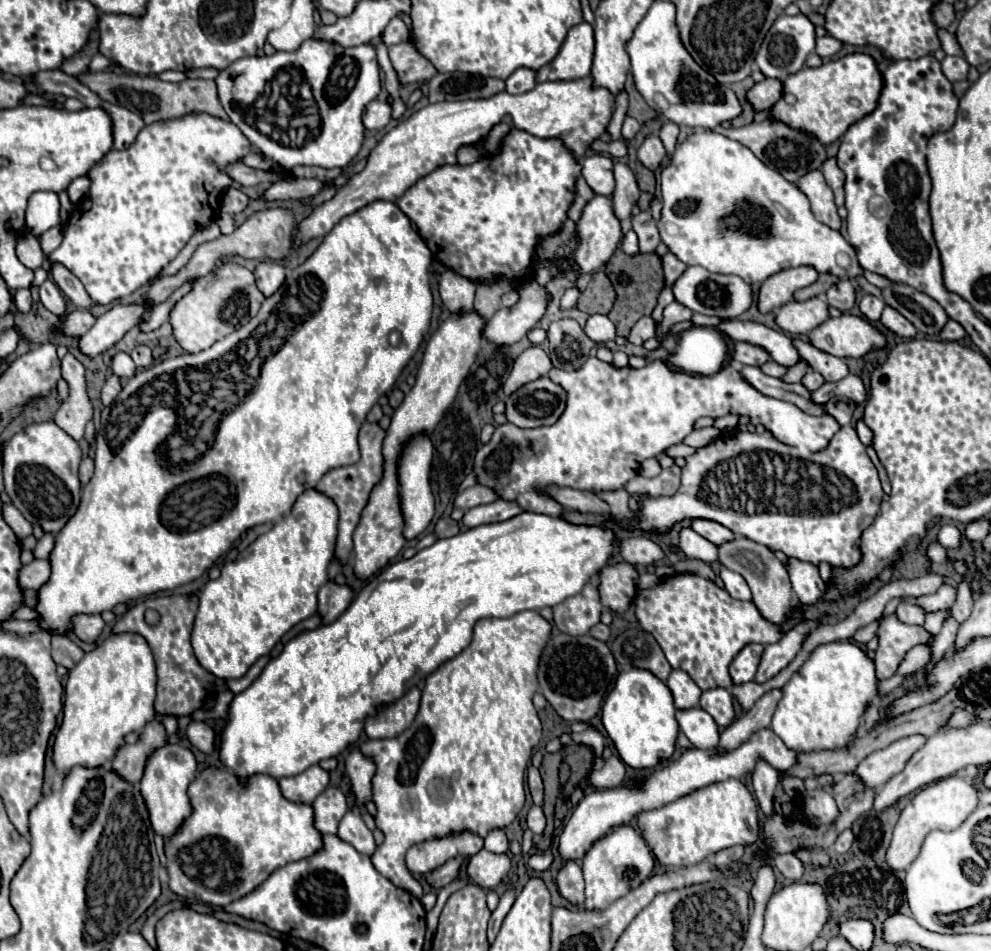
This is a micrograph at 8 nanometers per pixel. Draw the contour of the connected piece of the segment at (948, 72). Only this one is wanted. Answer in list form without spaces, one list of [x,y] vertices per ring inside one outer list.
[[[946,56],[942,60],[942,72],[950,82],[958,82],[958,80],[966,80],[968,74],[968,62],[960,56]]]

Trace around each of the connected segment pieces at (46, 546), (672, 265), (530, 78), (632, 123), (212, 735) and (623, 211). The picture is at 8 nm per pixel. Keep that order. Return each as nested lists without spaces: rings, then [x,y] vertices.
[[[44,534],[44,538],[38,540],[36,548],[34,548],[34,558],[48,558],[50,556],[50,550],[54,546],[54,536],[52,534]]]
[[[668,252],[668,254],[662,258],[662,262],[664,262],[664,278],[666,278],[666,284],[670,286],[670,284],[674,284],[676,278],[686,270],[686,264],[680,262],[680,260],[676,260],[676,256],[672,256],[672,252]]]
[[[518,68],[506,80],[506,92],[510,94],[524,94],[536,86],[536,70],[532,68]]]
[[[626,116],[624,126],[622,126],[622,138],[624,138],[624,140],[632,140],[632,138],[636,136],[636,132],[638,132],[638,130],[640,130],[640,124],[638,124],[634,118]]]
[[[190,722],[186,728],[186,736],[192,746],[210,754],[216,748],[216,732],[206,722]]]
[[[622,162],[614,164],[614,176],[616,176],[616,190],[612,194],[614,212],[620,220],[624,220],[632,216],[632,208],[640,198],[640,188],[634,172]]]

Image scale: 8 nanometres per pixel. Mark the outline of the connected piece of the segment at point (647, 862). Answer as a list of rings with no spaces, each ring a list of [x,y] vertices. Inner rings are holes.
[[[630,826],[614,828],[612,832],[596,840],[596,844],[592,844],[590,852],[586,852],[584,856],[582,872],[586,880],[586,910],[604,910],[618,898],[626,896],[632,886],[640,886],[652,874],[652,868],[654,856],[642,836]]]

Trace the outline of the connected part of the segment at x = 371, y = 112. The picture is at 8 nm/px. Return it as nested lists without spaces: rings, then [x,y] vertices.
[[[372,100],[362,116],[364,128],[368,130],[382,130],[392,118],[392,108],[388,102],[380,102],[380,100]]]

